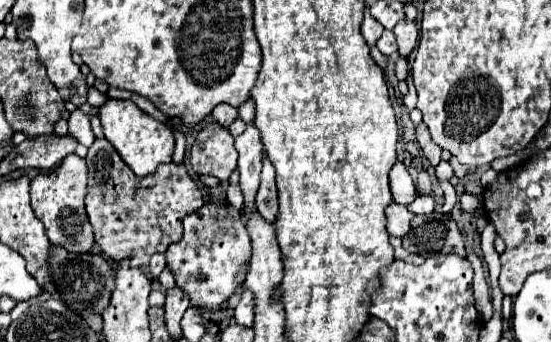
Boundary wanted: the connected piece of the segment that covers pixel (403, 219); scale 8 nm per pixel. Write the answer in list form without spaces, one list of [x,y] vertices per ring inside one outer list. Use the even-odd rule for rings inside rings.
[[[390,204],[386,208],[386,218],[388,218],[388,232],[396,238],[404,238],[410,230],[410,220],[414,218],[412,212],[408,212],[406,206],[400,204]]]

